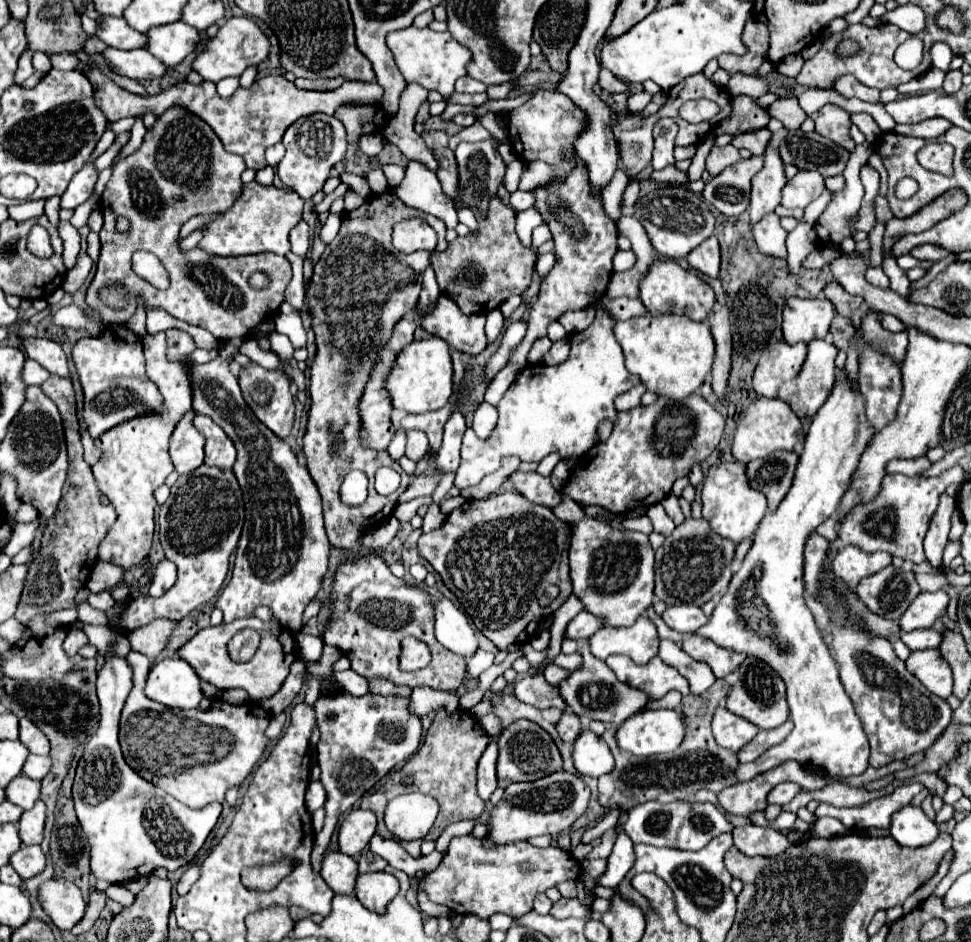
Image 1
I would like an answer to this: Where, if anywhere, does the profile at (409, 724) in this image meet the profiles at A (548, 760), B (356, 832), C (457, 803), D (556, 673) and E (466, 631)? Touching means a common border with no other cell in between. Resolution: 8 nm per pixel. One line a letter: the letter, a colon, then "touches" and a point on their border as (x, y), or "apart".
A: apart
B: touches (345, 814)
C: touches (389, 773)
D: apart
E: apart

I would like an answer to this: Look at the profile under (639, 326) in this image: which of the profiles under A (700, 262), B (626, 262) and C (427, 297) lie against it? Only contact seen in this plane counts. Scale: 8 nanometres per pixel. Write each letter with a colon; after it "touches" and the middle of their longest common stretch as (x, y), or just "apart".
A: apart
B: apart
C: apart

